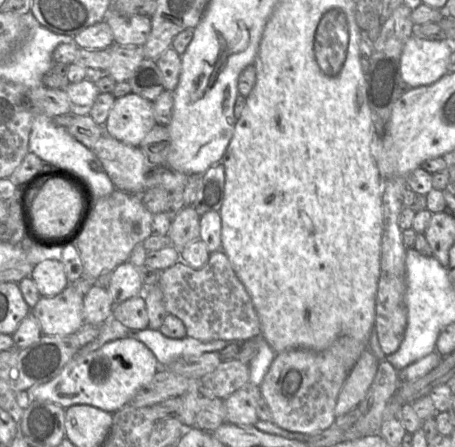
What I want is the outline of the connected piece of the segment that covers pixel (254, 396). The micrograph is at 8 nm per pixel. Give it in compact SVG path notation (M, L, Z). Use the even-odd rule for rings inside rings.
M248 382L224 400L226 423L235 425L255 425L259 420L257 404L261 398L258 386Z

